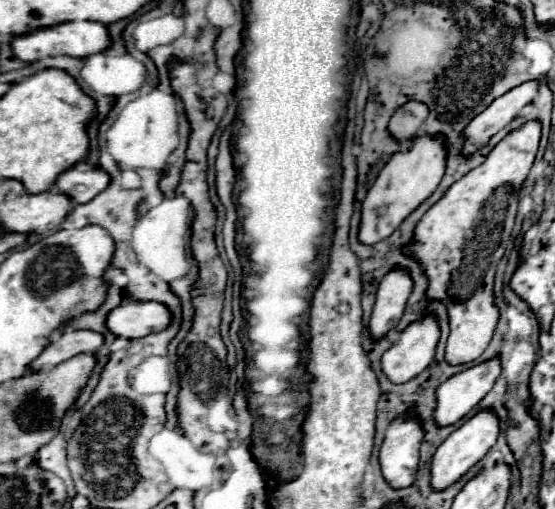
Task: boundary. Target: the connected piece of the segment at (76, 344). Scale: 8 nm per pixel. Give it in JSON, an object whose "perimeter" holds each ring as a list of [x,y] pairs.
{"perimeter":[[[65,328],[31,364],[31,370],[37,372],[45,364],[59,364],[83,352],[97,352],[105,344],[105,336],[95,330],[73,330]]]}

